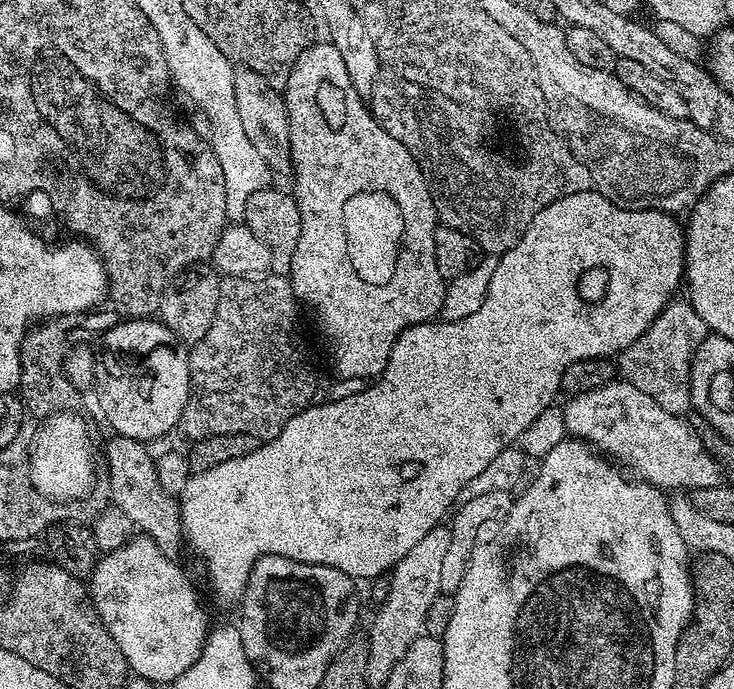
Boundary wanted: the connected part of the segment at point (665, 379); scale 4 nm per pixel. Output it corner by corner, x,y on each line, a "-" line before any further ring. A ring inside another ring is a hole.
669,299
668,305
660,311
658,318
654,318
646,334
619,353
619,375
629,384
638,386
642,394
650,394
662,410
670,410
670,414
683,417
684,411
692,408
692,359
708,335
710,330
706,322
702,322
687,299

